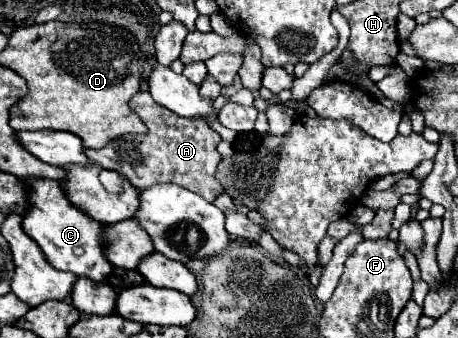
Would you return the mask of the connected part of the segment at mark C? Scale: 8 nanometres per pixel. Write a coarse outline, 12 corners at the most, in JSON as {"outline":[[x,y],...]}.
{"outline":[[29,179],[25,233],[59,271],[105,281],[105,225]]}

